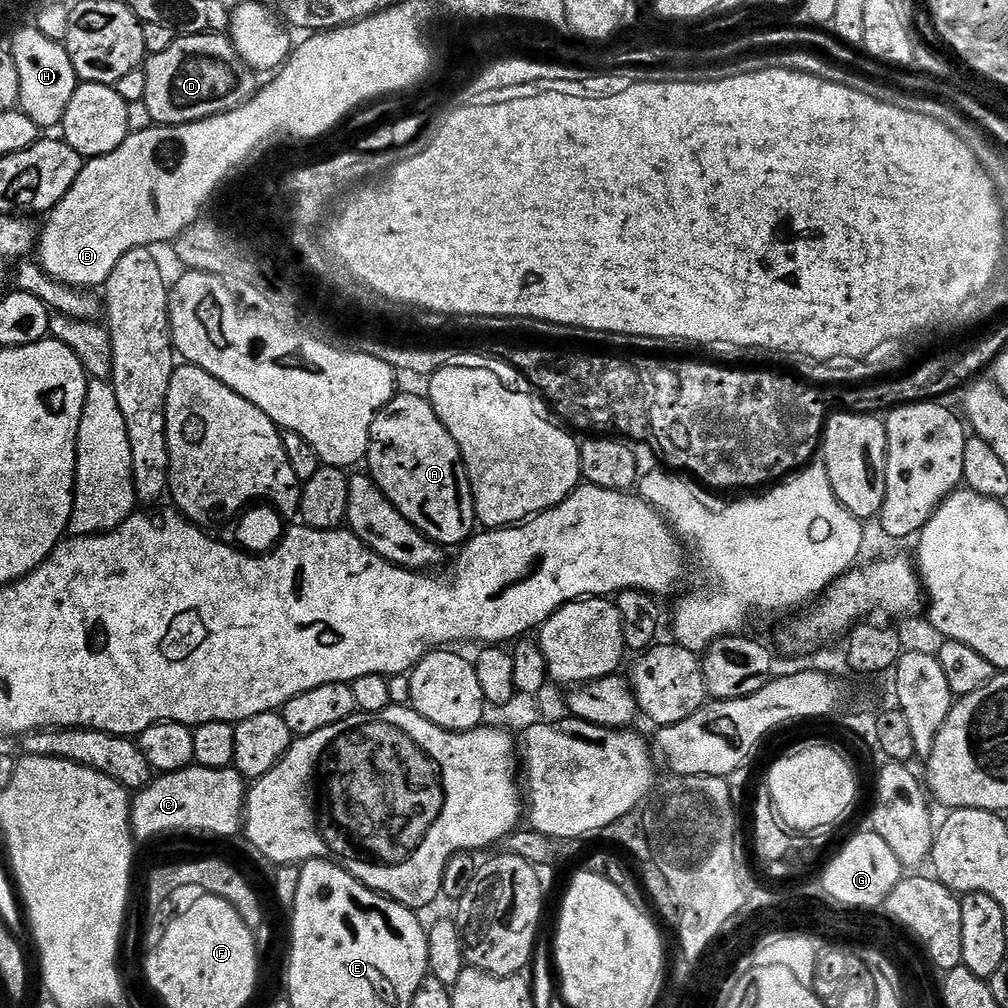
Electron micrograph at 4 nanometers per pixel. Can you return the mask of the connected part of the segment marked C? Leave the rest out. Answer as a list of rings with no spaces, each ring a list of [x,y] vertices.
[[[189,766],[157,775],[131,797],[132,834],[137,841],[156,840],[171,832],[205,832],[208,836],[240,836],[244,827],[246,781],[235,767]]]

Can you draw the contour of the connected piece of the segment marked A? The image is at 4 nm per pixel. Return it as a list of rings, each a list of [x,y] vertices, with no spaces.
[[[397,394],[376,415],[374,426],[370,426],[367,464],[382,494],[435,544],[460,546],[473,535],[478,521],[464,459],[454,438],[434,414],[432,403],[423,395]]]

